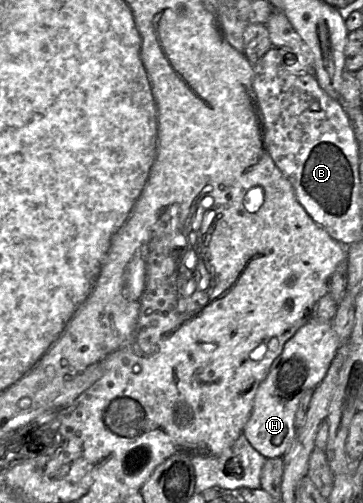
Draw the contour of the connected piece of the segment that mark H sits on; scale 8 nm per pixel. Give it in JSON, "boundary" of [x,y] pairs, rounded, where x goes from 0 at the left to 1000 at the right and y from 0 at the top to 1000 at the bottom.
{"boundary":[[[854,632],[785,682],[708,773],[689,829],[667,859],[725,909],[780,911],[791,901],[815,867],[813,823],[824,799],[840,779],[862,777],[887,759],[937,686],[912,638],[865,632]]]}

